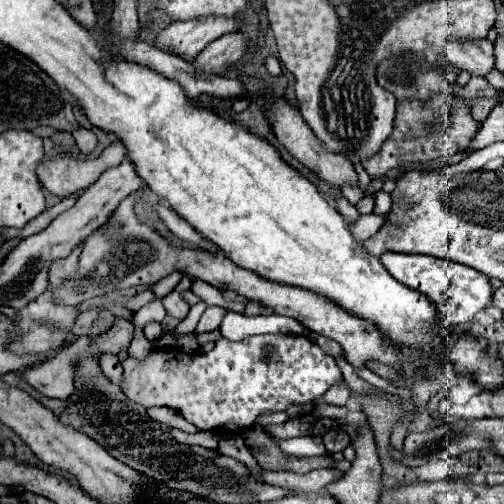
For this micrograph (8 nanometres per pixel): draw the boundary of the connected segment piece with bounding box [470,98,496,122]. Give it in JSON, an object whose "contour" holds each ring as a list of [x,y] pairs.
{"contour":[[[470,100],[470,104],[472,104],[472,114],[476,114],[476,120],[478,122],[484,122],[484,118],[488,116],[488,112],[494,108],[494,100]]]}

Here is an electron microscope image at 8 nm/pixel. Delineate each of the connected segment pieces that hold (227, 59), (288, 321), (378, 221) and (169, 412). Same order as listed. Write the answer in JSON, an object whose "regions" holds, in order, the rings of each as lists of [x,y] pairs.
{"regions":[[[[240,32],[224,34],[210,42],[190,64],[198,74],[220,74],[224,68],[242,58],[244,48],[246,42]]],[[[228,312],[220,324],[222,338],[226,340],[242,340],[252,334],[264,332],[282,332],[282,334],[306,334],[306,328],[292,318],[270,314],[270,316],[242,316],[238,312]]],[[[368,214],[368,216],[360,216],[356,224],[350,224],[350,230],[354,234],[354,238],[358,242],[364,242],[366,238],[370,238],[376,230],[380,230],[384,224],[384,216],[376,216],[376,214]]],[[[154,406],[154,408],[148,408],[148,414],[156,420],[156,422],[162,422],[162,424],[168,424],[172,428],[178,428],[178,430],[184,430],[188,434],[196,434],[198,428],[194,424],[190,424],[178,410],[174,408],[166,408],[166,406]]]]}

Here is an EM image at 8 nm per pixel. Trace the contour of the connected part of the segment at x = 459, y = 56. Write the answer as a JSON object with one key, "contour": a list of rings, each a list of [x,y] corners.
{"contour":[[[488,40],[470,42],[470,44],[448,42],[444,56],[460,72],[468,72],[470,76],[488,76],[496,68],[494,44],[488,42]]]}

